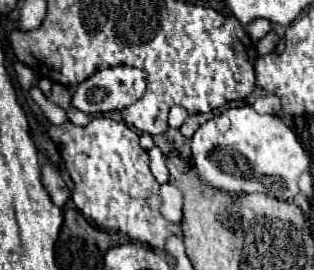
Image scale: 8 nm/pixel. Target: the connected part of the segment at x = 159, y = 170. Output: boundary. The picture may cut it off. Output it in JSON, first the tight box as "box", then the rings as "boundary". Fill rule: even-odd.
{"box":[148,147,169,184],"boundary":[[[153,147],[153,149],[148,150],[149,154],[149,166],[150,170],[157,179],[159,184],[164,184],[168,182],[169,171],[167,165],[165,165],[165,155],[159,147]]]}

